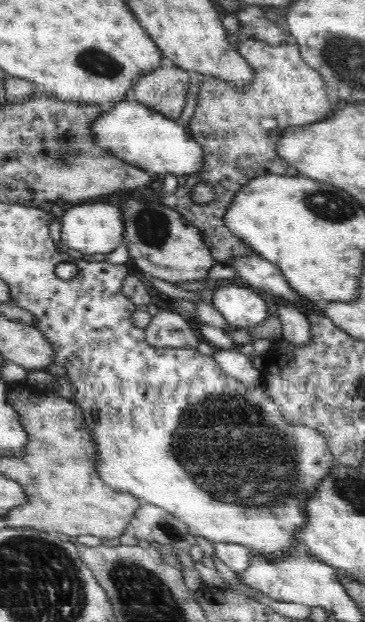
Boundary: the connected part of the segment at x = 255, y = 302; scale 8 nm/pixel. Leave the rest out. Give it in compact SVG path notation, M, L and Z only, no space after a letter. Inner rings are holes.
M234 281L219 285L217 291L215 290L215 295L207 295L207 298L225 316L229 324L239 328L258 326L272 313L267 296L247 285L240 285Z

